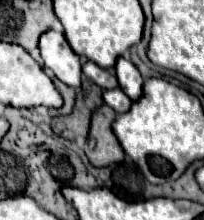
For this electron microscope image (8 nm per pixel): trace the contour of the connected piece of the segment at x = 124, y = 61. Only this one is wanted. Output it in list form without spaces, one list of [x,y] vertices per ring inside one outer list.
[[[120,56],[114,66],[114,72],[116,72],[120,88],[130,96],[130,100],[138,100],[142,96],[142,82],[144,82],[138,68],[128,58]]]

